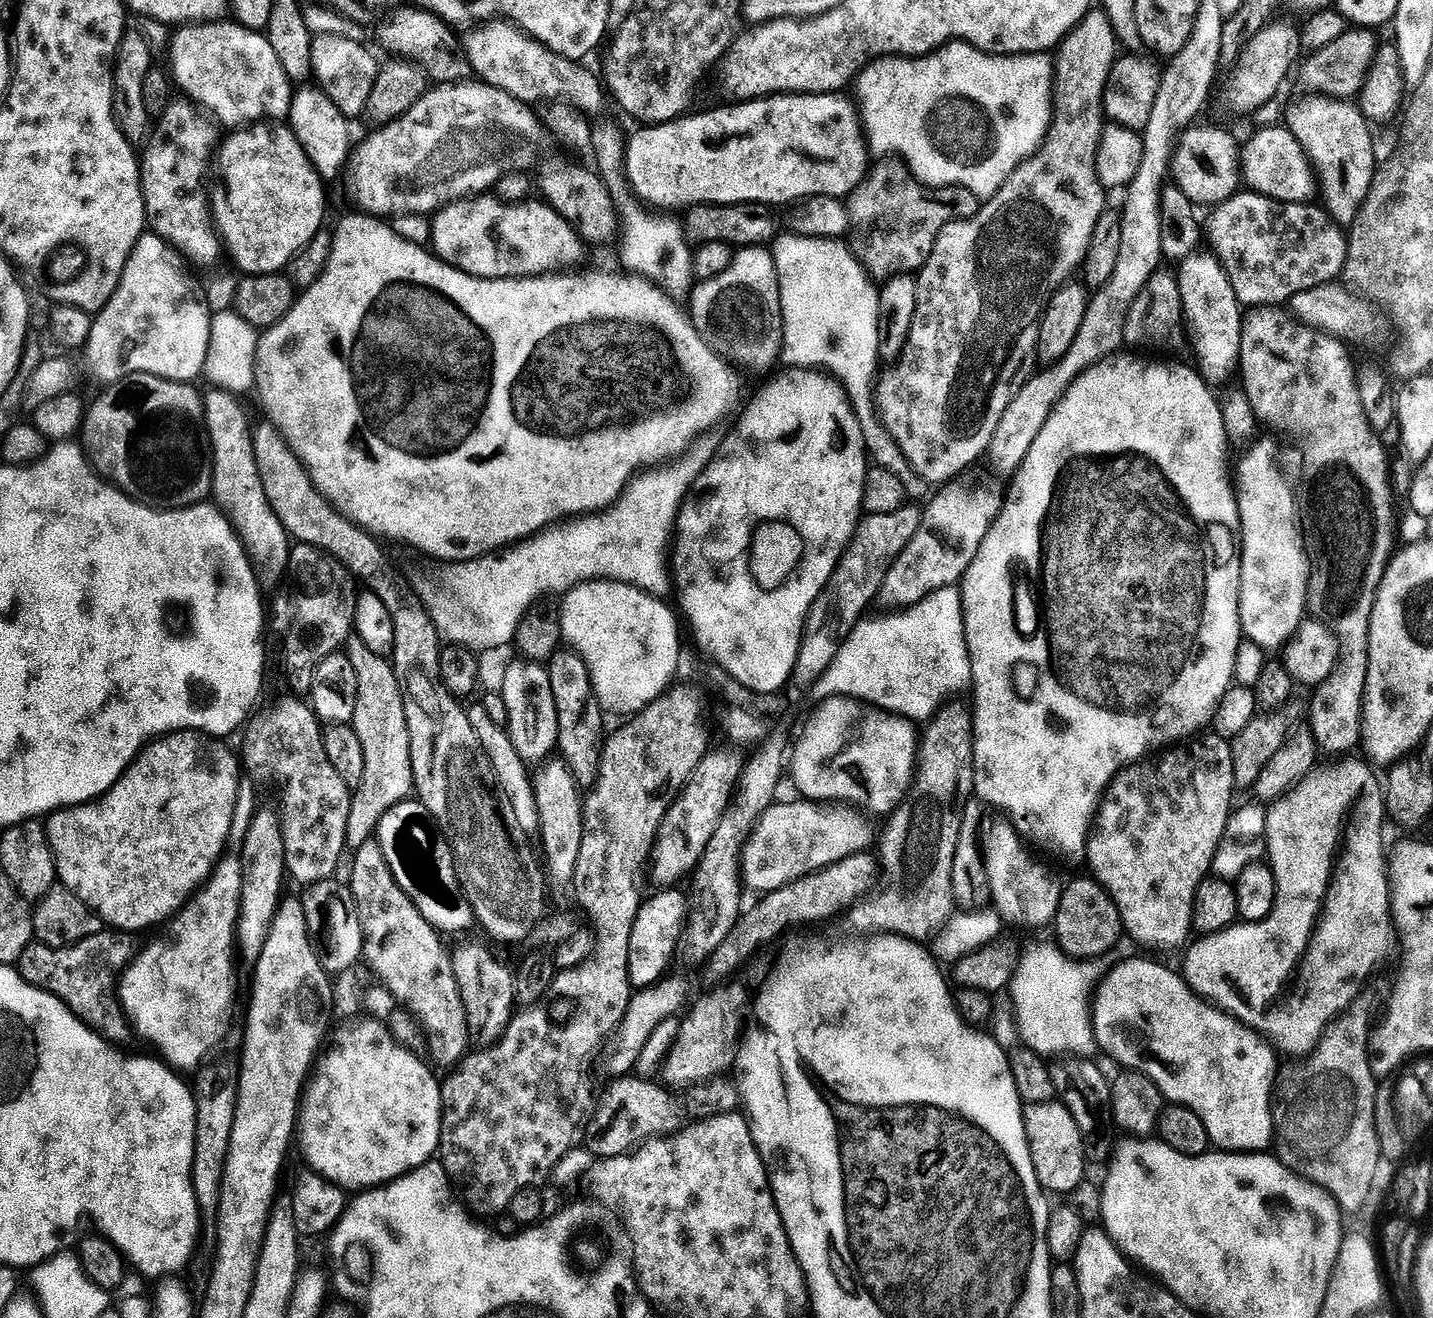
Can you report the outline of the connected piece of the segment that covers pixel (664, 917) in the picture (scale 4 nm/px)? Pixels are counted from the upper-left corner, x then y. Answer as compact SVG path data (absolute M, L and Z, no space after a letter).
M662 890L658 896L645 899L640 905L640 912L633 922L632 933L626 938L628 944L628 979L633 989L649 988L665 979L668 967L676 956L676 947L680 948L686 932L688 918L688 900L680 892Z

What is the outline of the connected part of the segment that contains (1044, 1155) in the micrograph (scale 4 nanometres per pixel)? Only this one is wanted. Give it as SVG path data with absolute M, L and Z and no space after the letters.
M1063 1103L1030 1104L1024 1110L1024 1125L1028 1145L1032 1151L1034 1170L1045 1193L1072 1192L1080 1183L1085 1183L1090 1157L1084 1149L1084 1139L1078 1130L1078 1122Z

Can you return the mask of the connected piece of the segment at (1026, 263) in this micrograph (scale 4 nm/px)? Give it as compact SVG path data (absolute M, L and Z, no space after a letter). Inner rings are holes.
M1103 10L1089 12L1085 16L1084 21L1073 30L1072 35L1060 41L1056 54L1057 56L1054 56L1054 83L1052 86L1052 125L1048 128L1048 137L1044 139L1040 149L1029 160L1025 160L1020 167L1014 170L1014 182L1032 184L1034 190L1028 190L1026 192L1028 196L1024 196L1024 198L1016 198L1018 202L1012 202L1010 198L1002 198L1002 196L993 196L985 203L988 205L985 208L983 205L971 220L956 220L942 230L942 234L932 251L932 257L929 258L928 263L918 273L916 281L918 286L918 306L914 314L914 326L908 335L908 345L904 348L900 359L888 366L885 372L883 369L876 381L876 413L880 415L880 420L884 423L886 430L891 434L897 446L901 448L906 461L913 467L919 479L925 480L930 486L943 486L948 481L956 479L957 476L964 475L965 472L975 465L972 463L991 446L992 439L995 438L996 431L1000 428L1000 423L1002 423L1001 428L1005 423L1004 415L1007 414L1008 407L1011 406L1012 399L1016 396L1016 379L1023 374L1024 363L1027 362L1028 355L1031 352L1033 355L1038 348L1038 336L1035 331L1031 334L1008 334L1008 332L1004 332L1004 328L1035 329L1039 325L1040 321L1044 319L1044 312L1048 309L1048 303L1051 302L1052 295L1062 285L1069 283L1075 277L1072 275L1075 272L1077 274L1078 269L1083 265L1090 250L1090 238L1094 238L1094 226L1098 226L1098 218L1102 218L1102 214L1106 211L1106 204L1104 204L1106 190L1100 185L1100 179L1096 173L1096 155L1100 145L1100 136L1106 127L1103 94L1106 90L1107 80L1110 78L1110 72L1118 59L1118 45L1116 35L1114 34L1114 26L1110 26L1108 15ZM1044 190L1054 190L1054 192L1050 196L1044 196ZM1036 196L1046 200L1048 204L1054 200L1052 204L1054 204L1056 210L1058 210L1056 198L1070 198L1070 214L1074 214L1074 218L1066 218L1066 238L1062 242L1060 242L1058 214L1054 214L1050 208L1046 208L1040 202L1030 202L1030 200L1036 200Z

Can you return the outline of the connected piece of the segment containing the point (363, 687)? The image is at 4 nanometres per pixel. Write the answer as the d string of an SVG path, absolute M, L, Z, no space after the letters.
M357 636L348 640L346 655L358 677L358 702L355 703L352 727L362 742L366 761L366 778L352 797L347 828L349 835L365 840L373 837L381 817L395 805L409 799L415 789L410 736L403 685L391 661L374 654Z

